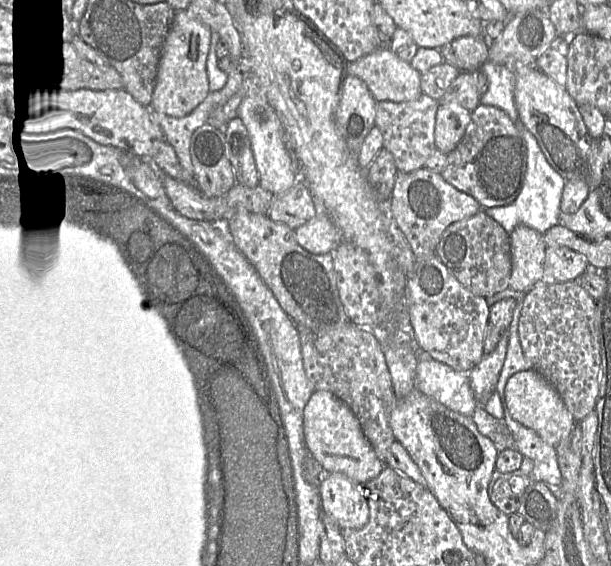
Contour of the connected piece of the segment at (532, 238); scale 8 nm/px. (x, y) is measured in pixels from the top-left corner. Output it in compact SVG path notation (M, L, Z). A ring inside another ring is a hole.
M518 225L510 233L512 272L510 287L517 291L530 291L544 272L546 243L543 234Z

